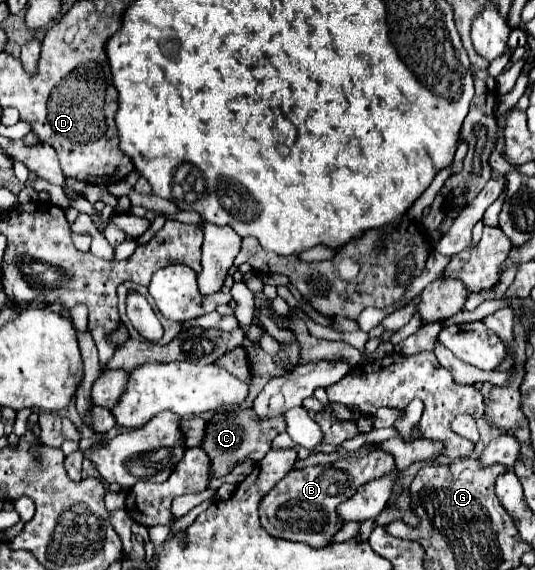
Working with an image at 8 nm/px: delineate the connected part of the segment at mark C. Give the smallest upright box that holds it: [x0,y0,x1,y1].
[199,408,285,478]

